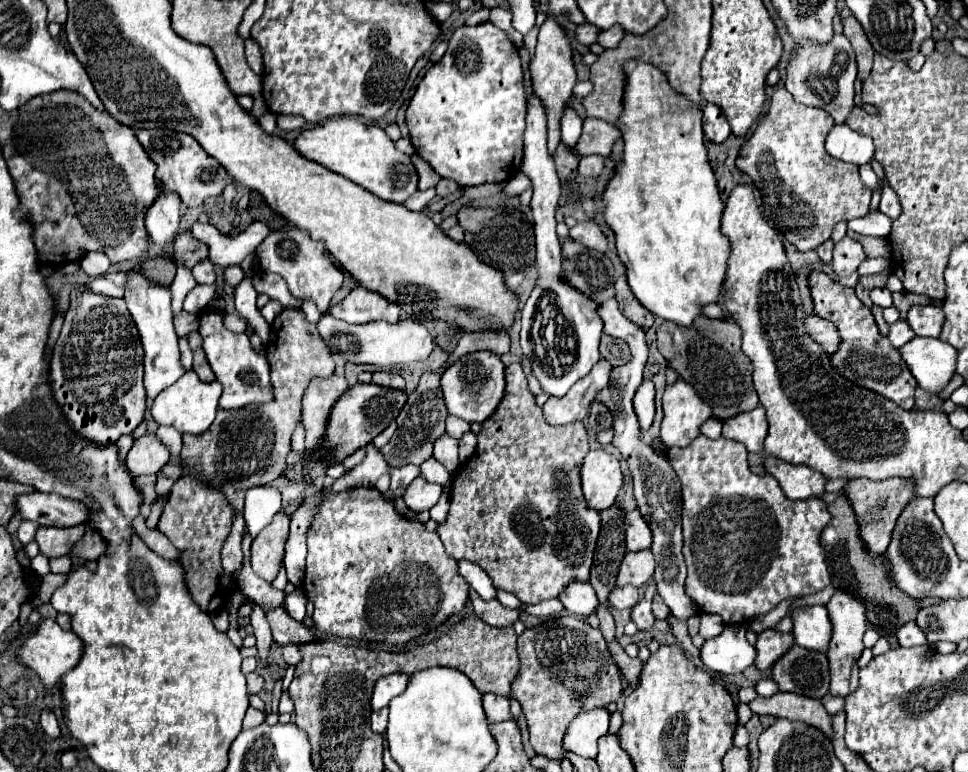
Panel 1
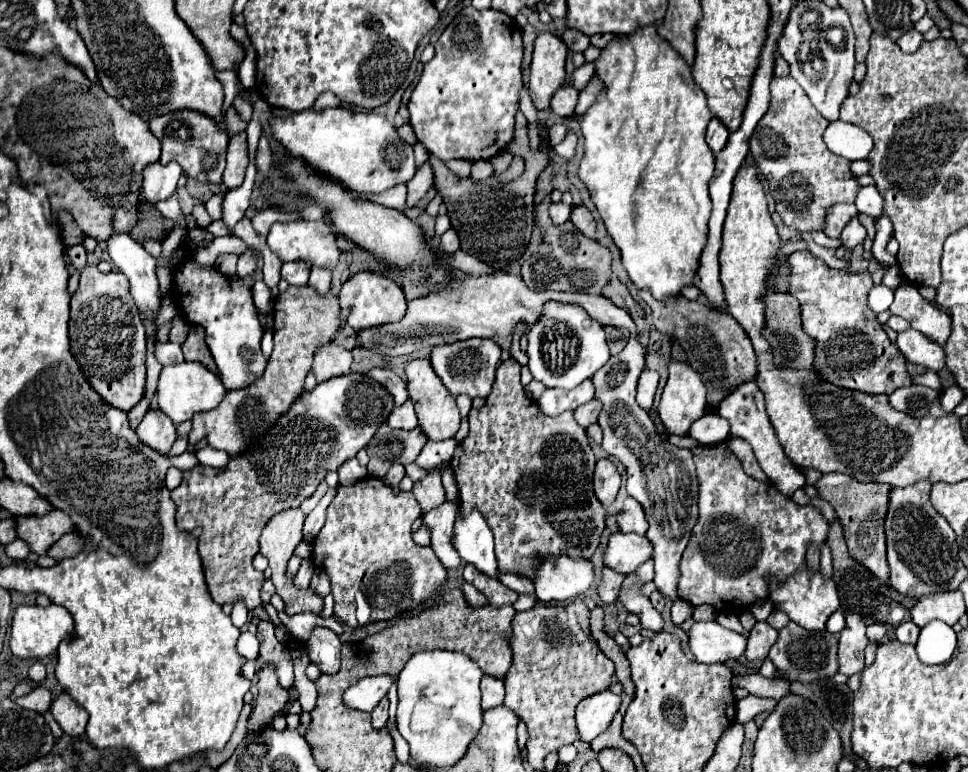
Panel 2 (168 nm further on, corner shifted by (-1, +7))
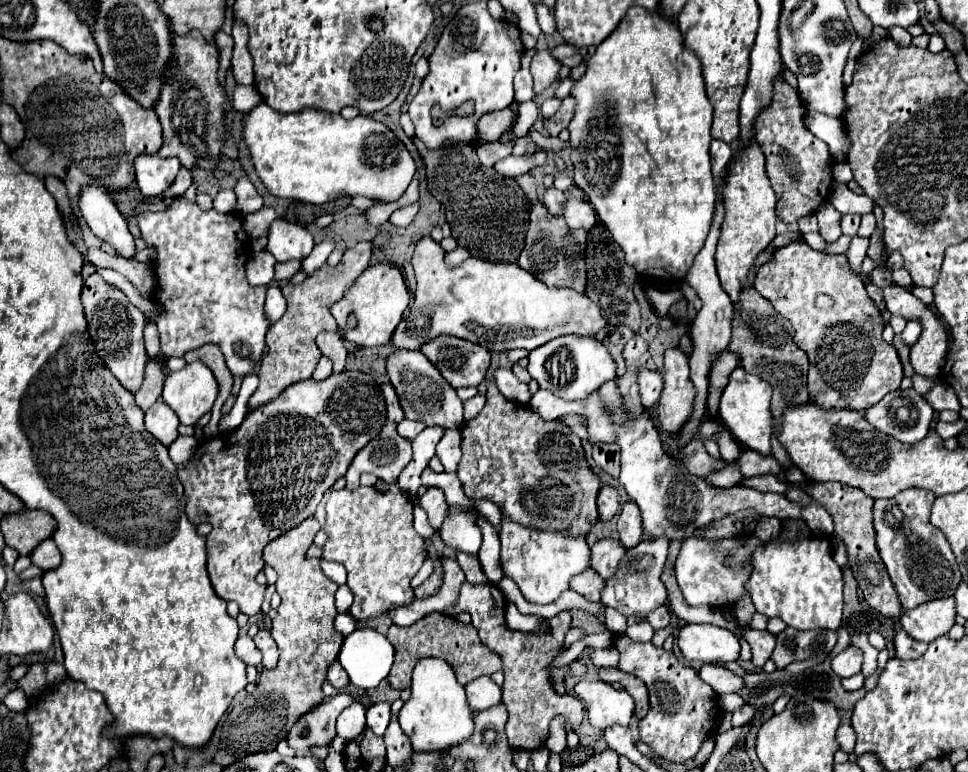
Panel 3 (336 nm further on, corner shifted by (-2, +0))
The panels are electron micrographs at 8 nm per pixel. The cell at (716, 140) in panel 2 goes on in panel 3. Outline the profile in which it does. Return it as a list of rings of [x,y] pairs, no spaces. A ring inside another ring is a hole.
[[[711,140],[711,170],[715,178],[723,174],[731,156],[733,156],[733,148],[729,144],[725,144],[723,140]]]

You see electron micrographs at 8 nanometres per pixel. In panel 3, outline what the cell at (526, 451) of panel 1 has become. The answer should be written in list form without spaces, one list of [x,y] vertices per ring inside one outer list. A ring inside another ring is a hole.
[[[495,380],[489,382],[487,402],[483,410],[463,426],[461,430],[463,458],[457,468],[457,476],[463,484],[463,492],[469,500],[489,500],[513,522],[529,524],[531,528],[549,528],[565,532],[567,536],[587,536],[589,530],[599,522],[597,492],[601,486],[599,476],[589,468],[581,440],[571,428],[559,420],[545,422],[531,408],[505,400]]]

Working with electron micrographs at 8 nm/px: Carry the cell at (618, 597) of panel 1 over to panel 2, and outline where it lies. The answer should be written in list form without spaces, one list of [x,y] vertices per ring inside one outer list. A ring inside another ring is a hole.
[[[608,567],[602,569],[602,577],[600,577],[598,587],[596,587],[596,589],[598,589],[598,597],[602,599],[602,603],[610,605],[610,603],[616,601],[616,593],[618,593],[622,581],[624,581],[624,575],[614,573],[614,571],[608,569]]]

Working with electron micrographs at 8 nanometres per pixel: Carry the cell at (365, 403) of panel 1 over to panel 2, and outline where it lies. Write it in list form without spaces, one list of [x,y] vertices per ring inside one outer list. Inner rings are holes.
[[[348,373],[340,377],[332,377],[328,381],[318,383],[312,391],[302,391],[300,397],[290,405],[290,409],[276,419],[276,423],[262,435],[258,443],[246,449],[240,455],[232,455],[228,465],[222,469],[196,465],[190,471],[184,471],[184,479],[180,487],[172,491],[172,499],[178,505],[178,529],[192,531],[194,527],[202,527],[200,535],[200,555],[204,561],[204,575],[208,583],[208,591],[218,605],[242,601],[248,611],[262,605],[260,589],[264,585],[264,573],[252,567],[256,553],[260,551],[258,539],[264,525],[284,509],[296,509],[304,499],[308,499],[320,481],[330,473],[338,471],[338,467],[356,457],[356,453],[366,447],[366,443],[374,437],[376,429],[386,423],[390,411],[394,409],[394,401],[390,393],[374,379],[362,373]],[[262,483],[272,483],[274,489],[258,489]]]

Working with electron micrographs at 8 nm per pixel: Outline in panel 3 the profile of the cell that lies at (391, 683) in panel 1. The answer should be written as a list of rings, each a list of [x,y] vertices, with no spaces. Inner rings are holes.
[[[339,692],[327,700],[323,700],[317,708],[313,708],[311,712],[307,712],[305,716],[301,716],[291,732],[287,734],[287,742],[291,748],[295,748],[297,752],[307,752],[311,746],[325,746],[325,742],[333,736],[333,724],[337,720],[337,716],[349,708],[353,702],[359,702],[359,698],[355,698],[353,694],[347,692]]]

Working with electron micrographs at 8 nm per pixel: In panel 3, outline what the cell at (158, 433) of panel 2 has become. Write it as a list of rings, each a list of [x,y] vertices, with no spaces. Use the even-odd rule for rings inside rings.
[[[157,400],[147,412],[145,412],[145,428],[149,434],[153,434],[161,444],[171,446],[179,432],[177,432],[179,420],[177,416],[167,408],[163,400]]]

